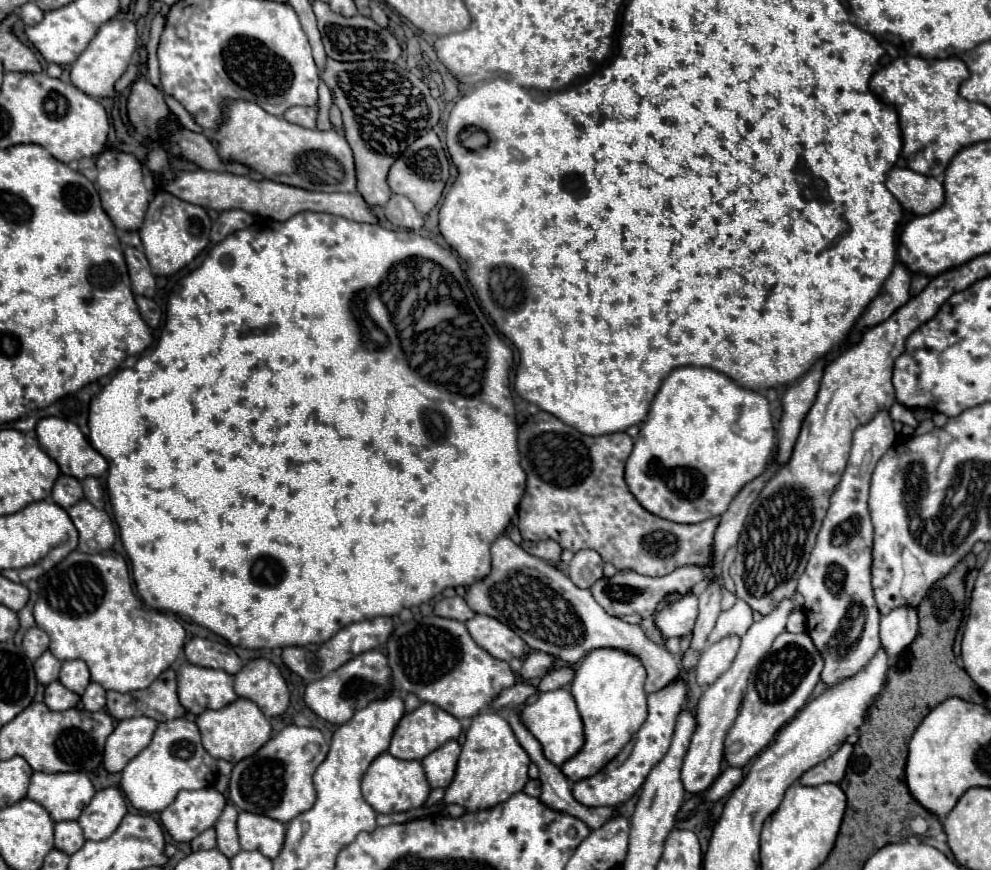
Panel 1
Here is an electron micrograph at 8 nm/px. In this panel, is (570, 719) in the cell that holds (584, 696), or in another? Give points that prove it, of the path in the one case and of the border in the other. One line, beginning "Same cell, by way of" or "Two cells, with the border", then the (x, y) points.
Two cells, with the border (560, 768), (568, 759), (576, 755), (582, 748), (582, 745), (584, 745), (582, 718), (568, 687)

